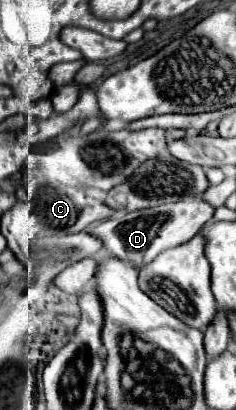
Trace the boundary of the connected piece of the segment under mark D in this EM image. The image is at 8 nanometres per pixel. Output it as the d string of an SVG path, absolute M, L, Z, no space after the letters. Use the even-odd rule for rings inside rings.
M188 197L188 199L180 199L176 203L166 203L166 205L158 205L152 209L118 215L96 227L90 227L86 231L96 235L104 243L104 247L110 253L114 253L118 259L122 259L134 267L142 267L142 265L150 263L154 259L154 255L158 255L160 251L190 241L202 229L202 225L212 219L212 215L214 215L214 207L210 203L206 203L204 199ZM162 219L168 219L168 221L162 225Z

